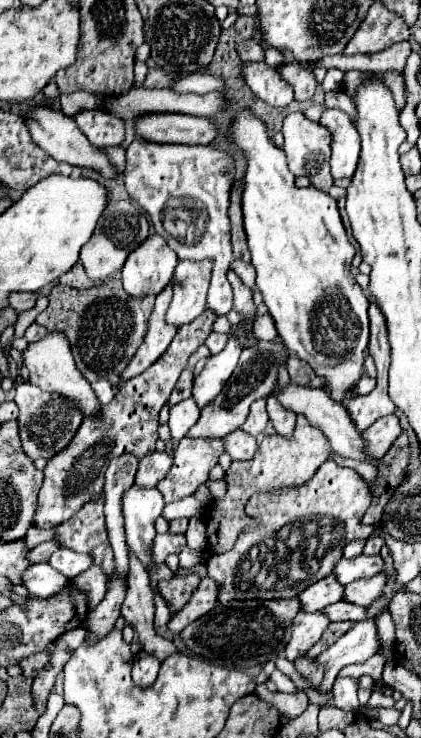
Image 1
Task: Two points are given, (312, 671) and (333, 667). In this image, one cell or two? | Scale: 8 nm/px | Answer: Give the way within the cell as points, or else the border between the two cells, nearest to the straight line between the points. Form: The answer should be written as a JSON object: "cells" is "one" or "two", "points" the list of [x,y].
{"cells":"two","points":[[316,688],[319,687],[321,683],[323,683],[325,675],[327,673],[327,668],[324,666],[324,664],[319,663],[319,657]]}

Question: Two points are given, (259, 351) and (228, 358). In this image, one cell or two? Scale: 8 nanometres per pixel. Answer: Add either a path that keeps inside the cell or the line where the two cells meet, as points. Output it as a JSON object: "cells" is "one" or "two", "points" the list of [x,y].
{"cells":"two","points":[[201,409],[208,407],[216,399],[216,396],[220,395],[226,382],[230,379],[232,372],[234,372],[238,365],[243,347]]}

